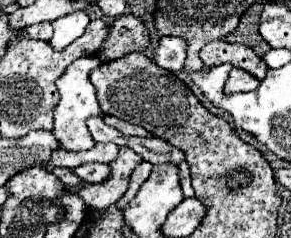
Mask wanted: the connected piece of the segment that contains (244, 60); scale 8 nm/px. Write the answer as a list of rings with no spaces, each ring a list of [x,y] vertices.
[[[213,41],[213,43],[207,43],[199,51],[199,57],[201,57],[203,65],[205,65],[205,59],[219,59],[223,63],[231,63],[233,67],[251,73],[259,81],[265,79],[265,73],[267,73],[265,61],[259,59],[255,55],[255,51],[247,45],[237,45],[237,43],[231,45],[231,43],[225,43],[225,41]]]

